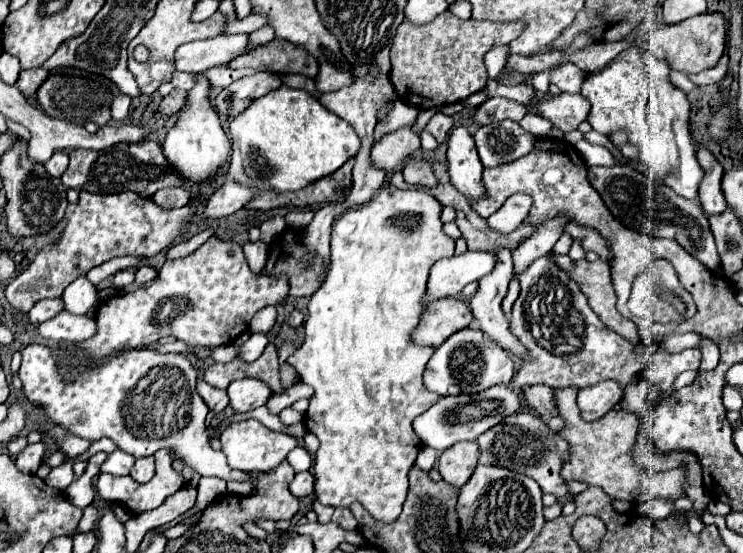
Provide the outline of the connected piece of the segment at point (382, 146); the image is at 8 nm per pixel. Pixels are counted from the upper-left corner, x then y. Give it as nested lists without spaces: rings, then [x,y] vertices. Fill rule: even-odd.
[[[401,128],[371,148],[371,162],[375,168],[391,172],[415,150],[419,150],[417,134],[411,128]]]

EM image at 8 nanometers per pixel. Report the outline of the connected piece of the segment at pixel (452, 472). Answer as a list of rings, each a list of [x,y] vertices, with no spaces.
[[[457,442],[439,456],[437,470],[441,472],[445,482],[461,488],[473,474],[477,462],[479,462],[479,444]]]

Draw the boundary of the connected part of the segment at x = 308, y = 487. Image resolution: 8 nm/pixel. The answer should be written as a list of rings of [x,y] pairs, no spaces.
[[[299,472],[295,476],[295,480],[291,482],[291,494],[297,498],[305,498],[309,494],[313,494],[313,474],[311,472]]]

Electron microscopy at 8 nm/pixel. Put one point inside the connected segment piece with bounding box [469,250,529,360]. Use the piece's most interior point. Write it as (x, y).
(486, 304)

